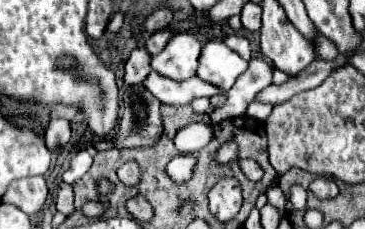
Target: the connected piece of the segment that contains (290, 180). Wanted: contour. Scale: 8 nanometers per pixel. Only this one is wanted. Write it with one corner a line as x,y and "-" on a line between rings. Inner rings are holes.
289,169
289,171
281,177
281,185
279,185
279,187
281,187
283,193
287,193
291,185
299,183
299,185
307,187
315,177
317,177
317,175
311,175
311,173
307,173
307,171
303,171
303,169

